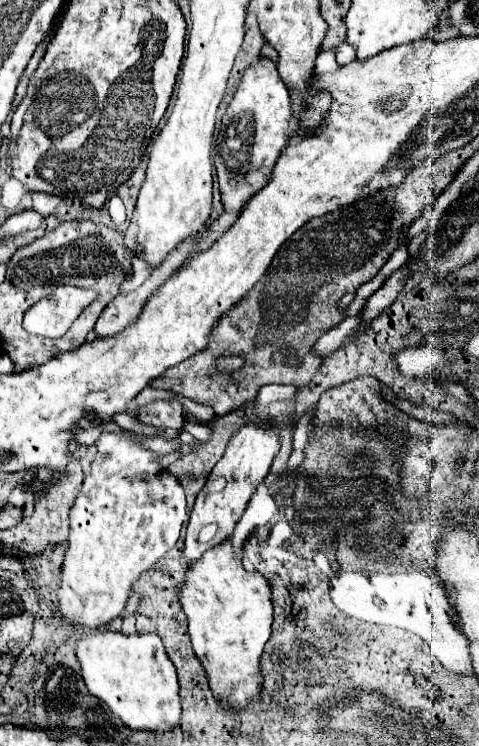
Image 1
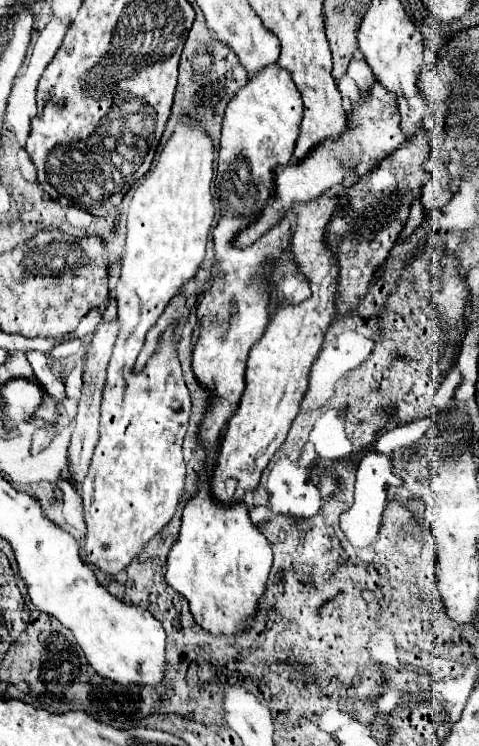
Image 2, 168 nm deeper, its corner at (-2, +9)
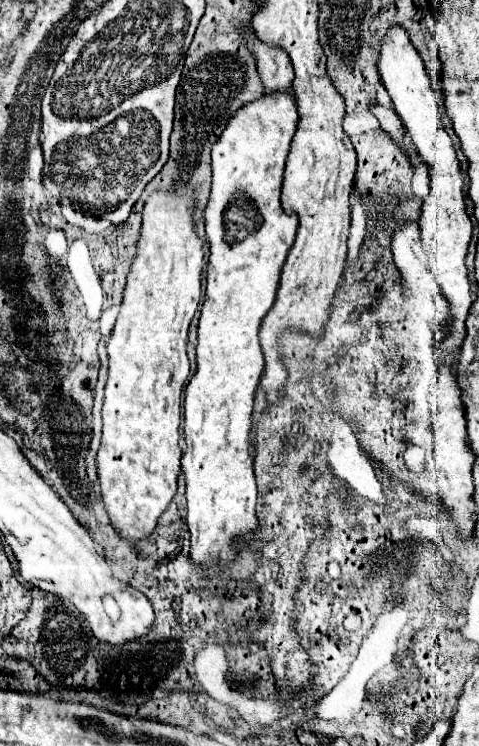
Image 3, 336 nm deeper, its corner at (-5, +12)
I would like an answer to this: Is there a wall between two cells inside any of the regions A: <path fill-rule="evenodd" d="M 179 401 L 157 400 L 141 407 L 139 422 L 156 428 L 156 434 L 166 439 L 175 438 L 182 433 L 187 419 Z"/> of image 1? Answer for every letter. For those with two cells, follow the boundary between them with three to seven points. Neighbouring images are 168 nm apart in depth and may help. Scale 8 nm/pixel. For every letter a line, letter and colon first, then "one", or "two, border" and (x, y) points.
A: one

